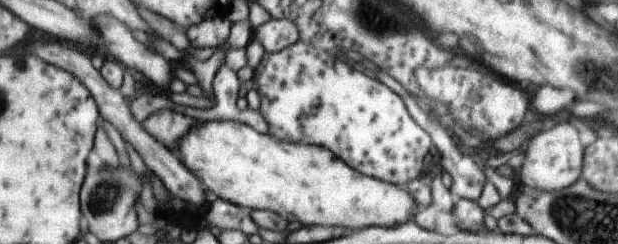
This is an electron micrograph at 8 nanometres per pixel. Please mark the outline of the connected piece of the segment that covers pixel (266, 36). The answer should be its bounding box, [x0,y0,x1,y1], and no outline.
[253,19,299,53]

